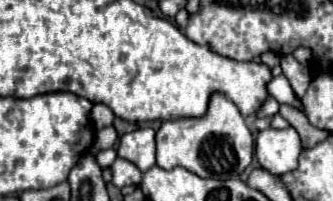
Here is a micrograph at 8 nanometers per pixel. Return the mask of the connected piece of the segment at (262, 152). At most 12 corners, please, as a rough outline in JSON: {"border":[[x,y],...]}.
{"border":[[269,127],[255,156],[274,175],[298,167],[301,140],[293,127]]}

